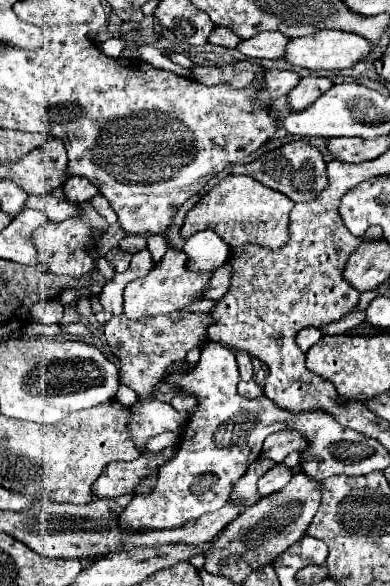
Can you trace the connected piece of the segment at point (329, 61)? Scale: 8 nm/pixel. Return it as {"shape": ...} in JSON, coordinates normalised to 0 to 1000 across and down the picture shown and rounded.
{"shape":[[[818,51],[772,65],[746,65],[731,78],[726,102],[751,113],[772,113],[792,119],[874,119],[874,116],[900,116],[921,102],[941,99],[946,89],[951,89],[951,75],[915,58],[874,55],[874,51]]]}

